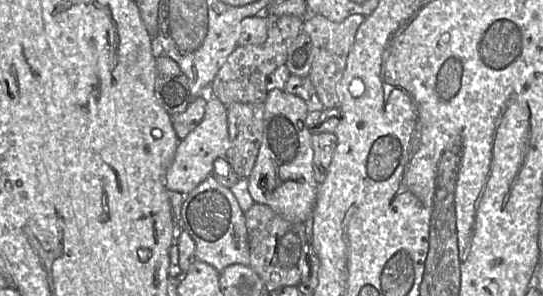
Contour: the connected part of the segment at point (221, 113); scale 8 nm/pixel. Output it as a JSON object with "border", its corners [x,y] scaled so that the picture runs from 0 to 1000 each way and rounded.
{"border":[[[383,324],[372,409],[343,466],[330,476],[320,541],[306,584],[309,645],[344,659],[390,591],[396,541],[416,524],[420,466],[418,361],[398,328]]]}

